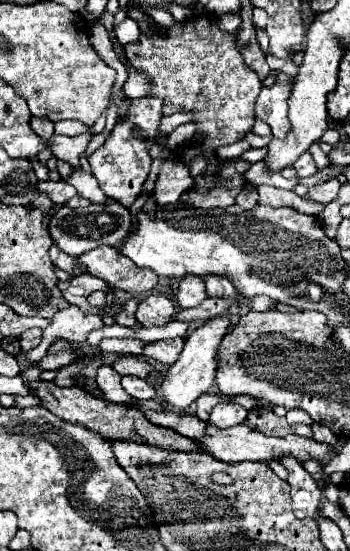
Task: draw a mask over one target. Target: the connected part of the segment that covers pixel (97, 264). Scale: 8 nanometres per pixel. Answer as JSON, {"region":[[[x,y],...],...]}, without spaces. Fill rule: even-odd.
{"region":[[[98,246],[78,260],[88,266],[90,274],[106,280],[108,286],[132,294],[144,294],[158,282],[158,276],[152,270],[138,268],[128,256],[120,254],[118,248],[112,246]]]}

